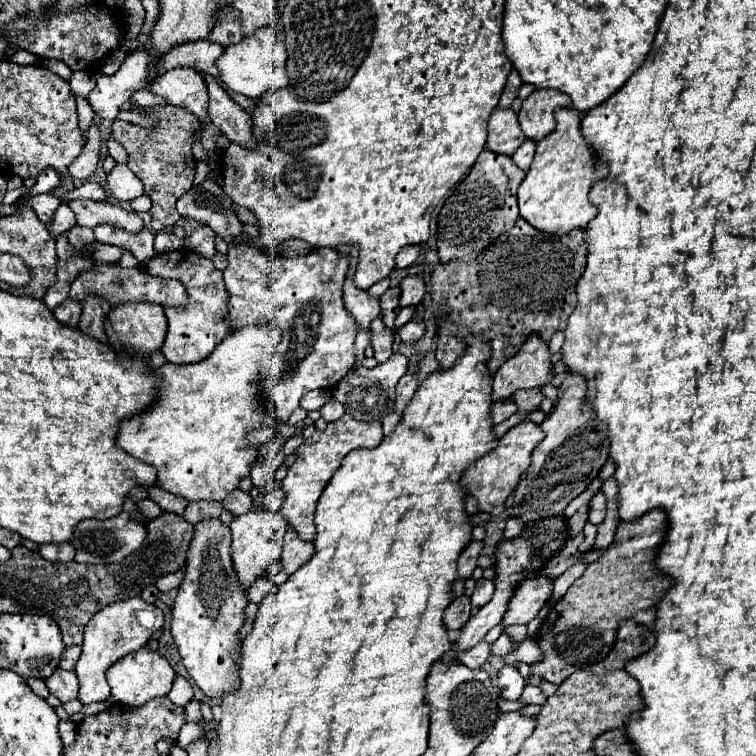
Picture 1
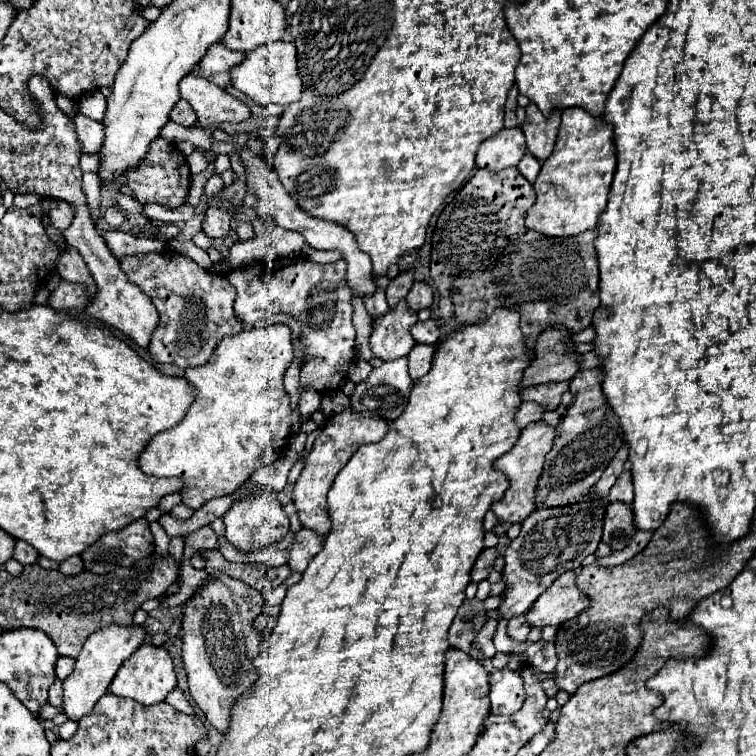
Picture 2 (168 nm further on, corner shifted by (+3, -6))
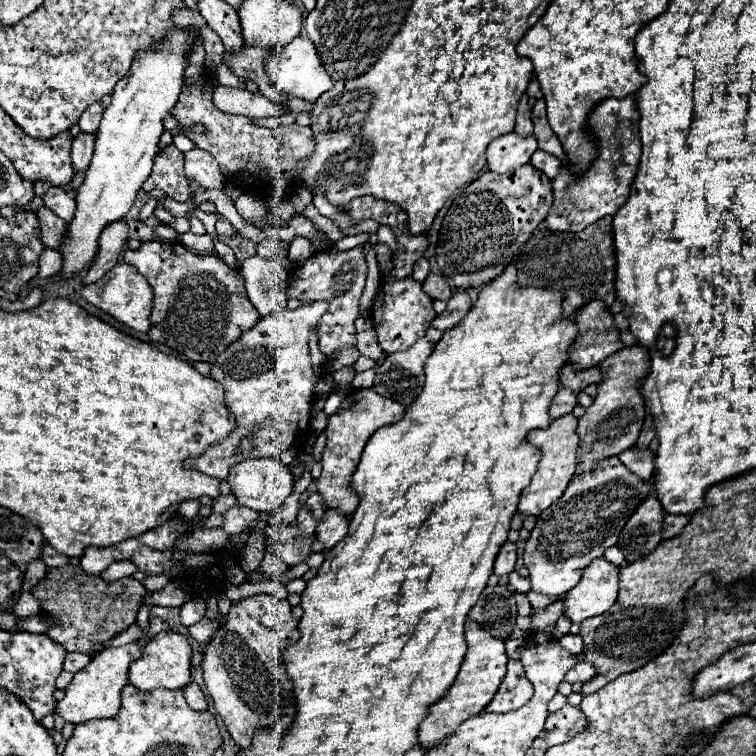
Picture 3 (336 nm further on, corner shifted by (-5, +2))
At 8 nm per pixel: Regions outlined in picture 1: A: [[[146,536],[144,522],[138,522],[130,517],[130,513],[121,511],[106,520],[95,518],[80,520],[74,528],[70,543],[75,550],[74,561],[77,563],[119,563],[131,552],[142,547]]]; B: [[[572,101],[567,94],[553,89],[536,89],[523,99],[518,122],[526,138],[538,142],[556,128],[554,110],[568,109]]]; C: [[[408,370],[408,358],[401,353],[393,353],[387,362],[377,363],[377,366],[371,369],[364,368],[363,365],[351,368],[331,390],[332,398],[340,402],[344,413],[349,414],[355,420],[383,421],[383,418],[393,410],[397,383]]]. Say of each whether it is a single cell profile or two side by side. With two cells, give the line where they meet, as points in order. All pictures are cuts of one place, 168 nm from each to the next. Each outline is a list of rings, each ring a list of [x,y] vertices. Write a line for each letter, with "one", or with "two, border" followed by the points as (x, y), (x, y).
A: one
B: one
C: one

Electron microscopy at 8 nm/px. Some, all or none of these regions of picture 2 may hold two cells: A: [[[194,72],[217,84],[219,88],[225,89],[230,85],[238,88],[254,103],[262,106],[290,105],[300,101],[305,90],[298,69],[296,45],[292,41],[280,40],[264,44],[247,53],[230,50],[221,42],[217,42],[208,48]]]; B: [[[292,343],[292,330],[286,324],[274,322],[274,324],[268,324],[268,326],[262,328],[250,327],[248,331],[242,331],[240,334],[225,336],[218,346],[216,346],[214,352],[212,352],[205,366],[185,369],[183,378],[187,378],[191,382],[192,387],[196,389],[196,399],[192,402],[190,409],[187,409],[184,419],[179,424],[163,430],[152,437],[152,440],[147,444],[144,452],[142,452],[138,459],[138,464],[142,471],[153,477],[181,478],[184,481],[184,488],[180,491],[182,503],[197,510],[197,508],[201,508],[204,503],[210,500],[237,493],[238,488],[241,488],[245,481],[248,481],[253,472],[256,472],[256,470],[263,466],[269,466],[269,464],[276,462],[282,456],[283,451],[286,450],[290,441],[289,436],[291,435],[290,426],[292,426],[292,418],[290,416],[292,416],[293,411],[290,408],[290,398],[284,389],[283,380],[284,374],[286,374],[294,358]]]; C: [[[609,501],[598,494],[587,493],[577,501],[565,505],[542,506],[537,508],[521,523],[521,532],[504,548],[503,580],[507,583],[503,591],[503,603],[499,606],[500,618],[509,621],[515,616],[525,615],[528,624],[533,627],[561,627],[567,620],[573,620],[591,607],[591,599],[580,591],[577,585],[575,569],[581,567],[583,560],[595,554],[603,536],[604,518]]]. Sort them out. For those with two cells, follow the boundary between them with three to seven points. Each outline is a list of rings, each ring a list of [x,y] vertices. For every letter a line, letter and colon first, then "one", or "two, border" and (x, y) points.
A: two, border (246, 53), (245, 58), (229, 72), (231, 84)
B: one
C: two, border (574, 571), (564, 571), (539, 596), (525, 614)

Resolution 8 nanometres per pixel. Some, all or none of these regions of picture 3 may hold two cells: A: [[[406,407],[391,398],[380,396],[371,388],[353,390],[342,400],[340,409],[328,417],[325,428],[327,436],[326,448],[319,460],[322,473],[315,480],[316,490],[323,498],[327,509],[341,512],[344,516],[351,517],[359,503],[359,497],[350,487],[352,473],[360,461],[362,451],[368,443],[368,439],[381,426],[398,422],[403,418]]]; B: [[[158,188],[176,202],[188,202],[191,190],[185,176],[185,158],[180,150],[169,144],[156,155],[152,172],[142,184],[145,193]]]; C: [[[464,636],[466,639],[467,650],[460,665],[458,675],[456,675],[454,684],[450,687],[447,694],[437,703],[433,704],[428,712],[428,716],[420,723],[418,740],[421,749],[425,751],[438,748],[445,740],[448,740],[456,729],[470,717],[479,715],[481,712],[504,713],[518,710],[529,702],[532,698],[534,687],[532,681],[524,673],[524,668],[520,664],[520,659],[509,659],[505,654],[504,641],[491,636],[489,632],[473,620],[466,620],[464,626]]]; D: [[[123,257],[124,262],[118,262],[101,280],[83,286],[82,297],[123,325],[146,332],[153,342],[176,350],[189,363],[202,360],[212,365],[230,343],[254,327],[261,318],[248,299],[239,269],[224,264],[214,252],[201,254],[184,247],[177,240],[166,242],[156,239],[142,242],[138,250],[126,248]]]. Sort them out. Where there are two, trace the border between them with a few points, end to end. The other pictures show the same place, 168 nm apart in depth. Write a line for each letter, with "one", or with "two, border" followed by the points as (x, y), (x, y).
A: one
B: one
C: two, border (508, 658), (503, 678), (491, 700), (485, 706), (485, 710)
D: two, border (123, 262), (129, 263), (138, 271), (151, 287), (152, 309), (147, 333)

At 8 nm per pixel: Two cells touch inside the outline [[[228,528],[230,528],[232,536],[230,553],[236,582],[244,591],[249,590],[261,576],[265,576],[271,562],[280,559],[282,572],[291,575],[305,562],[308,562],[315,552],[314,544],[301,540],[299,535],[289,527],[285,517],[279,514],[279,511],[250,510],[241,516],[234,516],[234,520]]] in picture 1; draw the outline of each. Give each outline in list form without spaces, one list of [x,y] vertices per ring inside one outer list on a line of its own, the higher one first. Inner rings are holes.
[[[254,509],[253,511],[234,516],[234,520],[228,526],[231,530],[231,561],[235,569],[236,582],[240,589],[246,591],[253,586],[257,579],[265,576],[267,567],[282,554],[283,540],[289,524],[279,511],[267,509]]]
[[[288,527],[283,540],[280,569],[285,574],[291,575],[305,562],[308,562],[314,552],[312,542],[304,542],[292,528]]]

